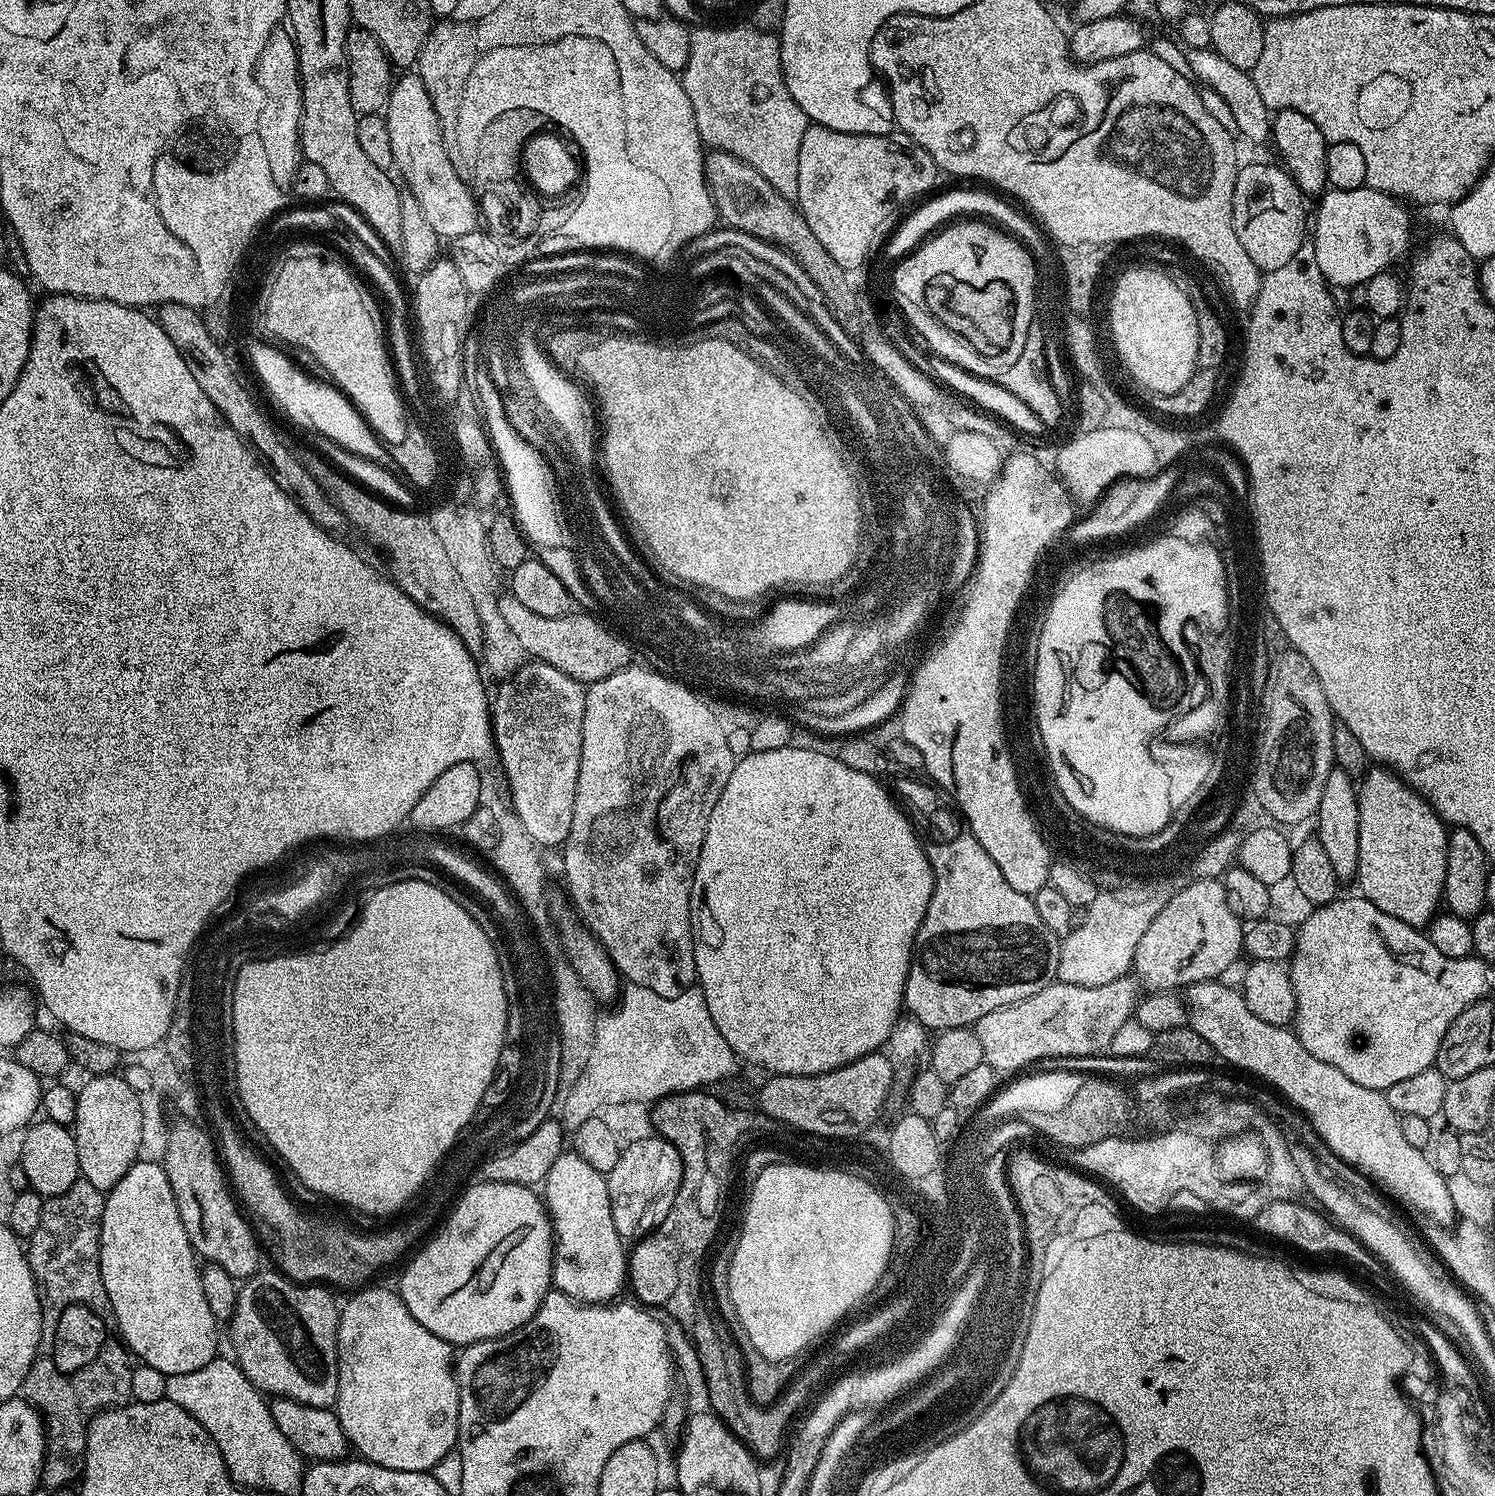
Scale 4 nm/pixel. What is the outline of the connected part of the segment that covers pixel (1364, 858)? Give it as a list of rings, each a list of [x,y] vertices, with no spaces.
[[[1372,766],[1364,772],[1358,784],[1358,866],[1354,877],[1360,883],[1359,895],[1374,902],[1382,914],[1398,918],[1412,928],[1423,929],[1432,923],[1441,907],[1446,882],[1446,854],[1448,833],[1440,815],[1432,809],[1428,799],[1405,784],[1395,772],[1384,766]]]

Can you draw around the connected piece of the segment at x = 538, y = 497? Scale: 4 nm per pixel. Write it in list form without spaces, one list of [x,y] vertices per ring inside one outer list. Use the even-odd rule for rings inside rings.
[[[484,362],[478,363],[476,368],[474,393],[476,403],[479,404],[479,411],[483,419],[483,428],[484,431],[487,432],[489,440],[491,440],[495,459],[500,459],[498,468],[502,473],[503,483],[506,485],[507,499],[512,499],[513,510],[511,509],[511,511],[514,513],[516,523],[519,524],[521,532],[524,533],[525,537],[527,537],[536,548],[542,544],[552,544],[552,540],[556,540],[556,536],[560,536],[560,532],[556,532],[556,520],[559,516],[558,501],[554,498],[554,492],[548,492],[548,486],[553,482],[551,470],[543,460],[542,454],[540,454],[534,446],[530,446],[530,443],[526,442],[526,439],[522,438],[522,435],[518,434],[518,431],[511,425],[506,410],[503,408],[499,390],[496,389],[494,382],[491,380],[490,370]]]

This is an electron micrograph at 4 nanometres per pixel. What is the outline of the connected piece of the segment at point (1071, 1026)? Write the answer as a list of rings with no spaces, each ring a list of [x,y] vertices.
[[[1132,978],[1106,982],[1106,986],[1047,984],[1038,994],[1017,1004],[994,1010],[977,1020],[974,1031],[982,1042],[984,1062],[997,1073],[1016,1072],[1051,1056],[1092,1056],[1110,1046],[1118,1026],[1133,1019],[1138,1003],[1137,981]]]

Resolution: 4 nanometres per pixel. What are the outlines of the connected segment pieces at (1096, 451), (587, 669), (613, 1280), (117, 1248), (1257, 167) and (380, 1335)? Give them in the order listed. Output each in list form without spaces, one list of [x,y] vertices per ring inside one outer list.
[[[1103,426],[1091,430],[1088,434],[1082,434],[1084,440],[1079,436],[1072,439],[1065,439],[1065,444],[1056,452],[1054,463],[1062,473],[1062,484],[1072,497],[1075,511],[1079,515],[1088,515],[1099,502],[1097,496],[1084,496],[1084,468],[1092,472],[1092,468],[1108,468],[1108,480],[1115,483],[1117,480],[1124,480],[1128,477],[1142,479],[1155,476],[1152,464],[1156,464],[1158,454],[1152,456],[1154,446],[1144,444],[1144,433],[1139,427],[1136,428],[1110,428]]]
[[[511,594],[499,597],[497,610],[500,611],[502,621],[506,622],[506,626],[518,640],[525,657],[557,667],[563,674],[584,686],[614,674],[629,663],[630,648],[612,640],[612,637],[601,632],[590,620],[559,620],[557,616],[534,614],[534,610],[526,610],[526,606],[522,606],[522,602],[518,602],[518,598]]]
[[[565,1150],[560,1153],[546,1174],[542,1185],[542,1199],[548,1210],[548,1219],[552,1221],[552,1283],[555,1291],[566,1294],[580,1304],[606,1304],[615,1301],[619,1297],[616,1295],[626,1288],[628,1257],[625,1241],[618,1234],[618,1230],[614,1230],[607,1175],[594,1170],[593,1166],[580,1158],[577,1152]]]
[[[137,1159],[130,1170],[126,1170],[122,1182],[115,1184],[105,1195],[100,1223],[100,1269],[120,1338],[139,1363],[154,1366],[154,1370],[169,1377],[202,1370],[206,1362],[217,1359],[218,1321],[210,1310],[210,1302],[206,1302],[202,1268],[192,1249],[192,1239],[186,1234],[186,1226],[182,1226],[178,1202],[174,1190],[170,1190],[163,1163]]]
[[[1248,164],[1245,168],[1243,165],[1236,174],[1232,199],[1234,234],[1238,234],[1238,242],[1242,242],[1246,254],[1250,254],[1254,266],[1258,266],[1261,273],[1278,270],[1278,266],[1290,262],[1290,258],[1294,258],[1306,243],[1305,197],[1287,171],[1276,164]]]
[[[364,1286],[356,1292],[348,1301],[343,1301],[340,1308],[340,1321],[338,1322],[338,1330],[336,1331],[336,1373],[338,1374],[338,1394],[336,1395],[336,1402],[334,1405],[334,1411],[336,1417],[340,1420],[342,1430],[346,1434],[349,1445],[353,1449],[356,1448],[361,1457],[365,1460],[369,1460],[372,1464],[377,1464],[383,1468],[389,1468],[390,1470],[410,1470],[411,1472],[431,1472],[432,1468],[446,1456],[450,1454],[457,1447],[460,1439],[460,1391],[458,1390],[458,1382],[456,1381],[456,1369],[454,1367],[454,1348],[453,1345],[447,1344],[442,1338],[438,1338],[438,1334],[430,1334],[430,1330],[426,1330],[426,1326],[422,1326],[422,1322],[418,1322],[418,1318],[414,1318],[414,1314],[410,1314],[410,1310],[406,1310],[406,1306],[402,1302],[399,1291],[393,1290],[392,1292],[388,1288],[368,1288],[372,1286]]]

